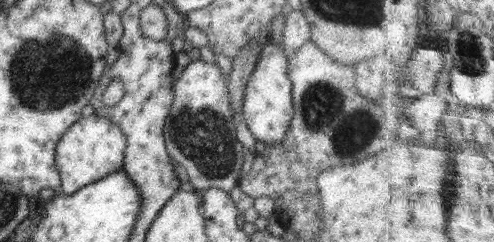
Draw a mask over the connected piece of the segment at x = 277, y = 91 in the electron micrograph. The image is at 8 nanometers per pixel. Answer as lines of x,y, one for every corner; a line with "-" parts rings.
272,42
265,44
260,50
257,65
245,88
243,119
255,139
266,144
276,144
284,140
293,120
293,84
288,76
287,55
288,52
282,46

